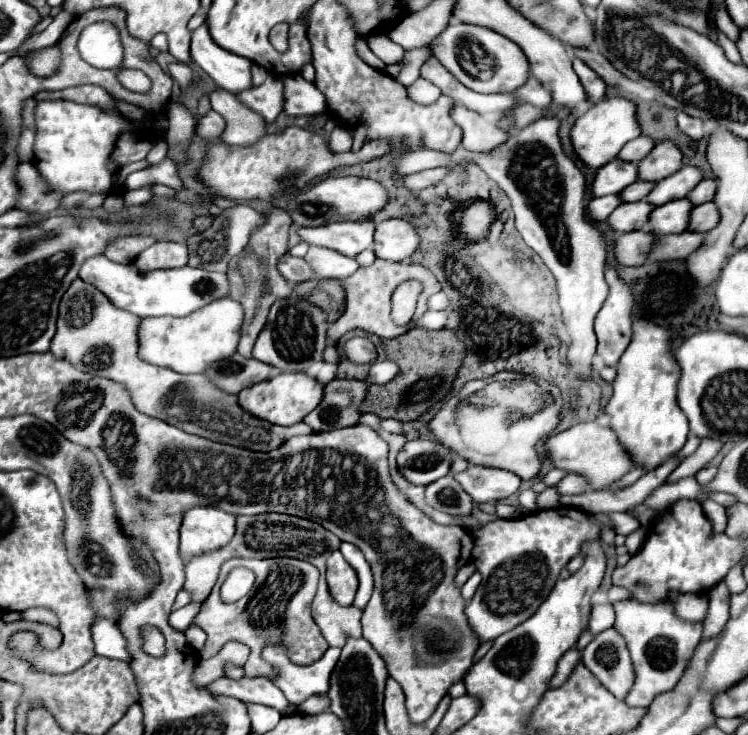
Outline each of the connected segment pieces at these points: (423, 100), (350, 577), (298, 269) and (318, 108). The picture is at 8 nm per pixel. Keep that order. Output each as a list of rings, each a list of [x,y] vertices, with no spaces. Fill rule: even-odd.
[[[419,78],[415,84],[407,88],[407,96],[417,104],[433,104],[441,96],[441,90],[435,84]]]
[[[335,550],[327,558],[325,578],[327,578],[327,584],[329,584],[331,596],[339,604],[349,606],[355,598],[355,592],[357,592],[357,576],[355,576],[353,568],[349,568],[349,564],[345,562],[345,558],[341,556],[339,550]]]
[[[285,254],[279,260],[277,268],[291,284],[299,284],[299,282],[305,282],[305,280],[313,278],[313,268],[309,268],[305,258],[295,258],[291,254]]]
[[[299,74],[285,78],[285,104],[283,110],[291,116],[321,114],[325,112],[325,96],[317,86],[303,80]]]

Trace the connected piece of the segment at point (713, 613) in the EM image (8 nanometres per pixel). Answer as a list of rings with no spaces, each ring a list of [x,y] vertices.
[[[721,580],[721,584],[717,584],[708,593],[708,612],[705,618],[705,634],[703,638],[713,638],[717,636],[725,622],[729,620],[729,596],[731,592],[727,590],[725,580]]]

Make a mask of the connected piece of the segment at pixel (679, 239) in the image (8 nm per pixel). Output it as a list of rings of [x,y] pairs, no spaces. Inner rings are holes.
[[[693,230],[659,236],[649,258],[651,260],[683,260],[683,256],[689,256],[695,248],[701,246],[703,238],[705,238],[705,232],[693,232]]]

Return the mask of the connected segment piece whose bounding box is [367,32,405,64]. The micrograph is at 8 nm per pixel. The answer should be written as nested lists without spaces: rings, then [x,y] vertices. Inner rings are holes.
[[[383,32],[371,34],[367,44],[369,44],[369,48],[371,48],[385,64],[395,64],[395,62],[399,62],[399,60],[403,58],[403,54],[405,54],[405,50],[403,50],[399,44],[391,42]]]

